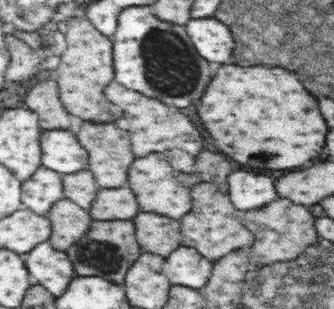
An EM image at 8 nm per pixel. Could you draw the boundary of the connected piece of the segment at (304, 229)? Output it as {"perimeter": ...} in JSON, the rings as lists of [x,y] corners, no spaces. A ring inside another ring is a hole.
{"perimeter":[[[278,199],[272,207],[262,207],[264,211],[237,210],[241,222],[254,234],[255,241],[248,250],[253,258],[253,268],[276,267],[276,263],[292,263],[292,259],[303,255],[308,247],[318,243],[318,235],[314,231],[314,215],[302,207],[294,205],[288,199]]]}

